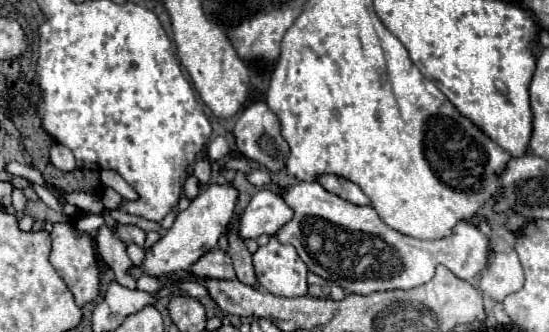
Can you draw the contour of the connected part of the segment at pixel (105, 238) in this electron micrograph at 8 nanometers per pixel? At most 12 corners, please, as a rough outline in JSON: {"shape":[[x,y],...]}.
{"shape":[[131,225],[101,227],[95,245],[117,283],[137,289],[127,243],[145,245],[145,231]]}

